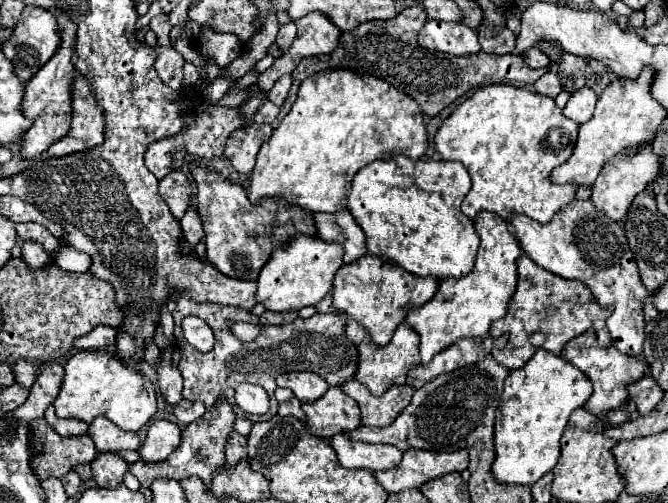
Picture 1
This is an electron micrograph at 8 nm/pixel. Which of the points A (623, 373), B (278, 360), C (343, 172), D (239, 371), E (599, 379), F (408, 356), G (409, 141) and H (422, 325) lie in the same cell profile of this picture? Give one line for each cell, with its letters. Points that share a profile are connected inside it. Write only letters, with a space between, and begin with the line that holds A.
A E
B D
C G
F
H

